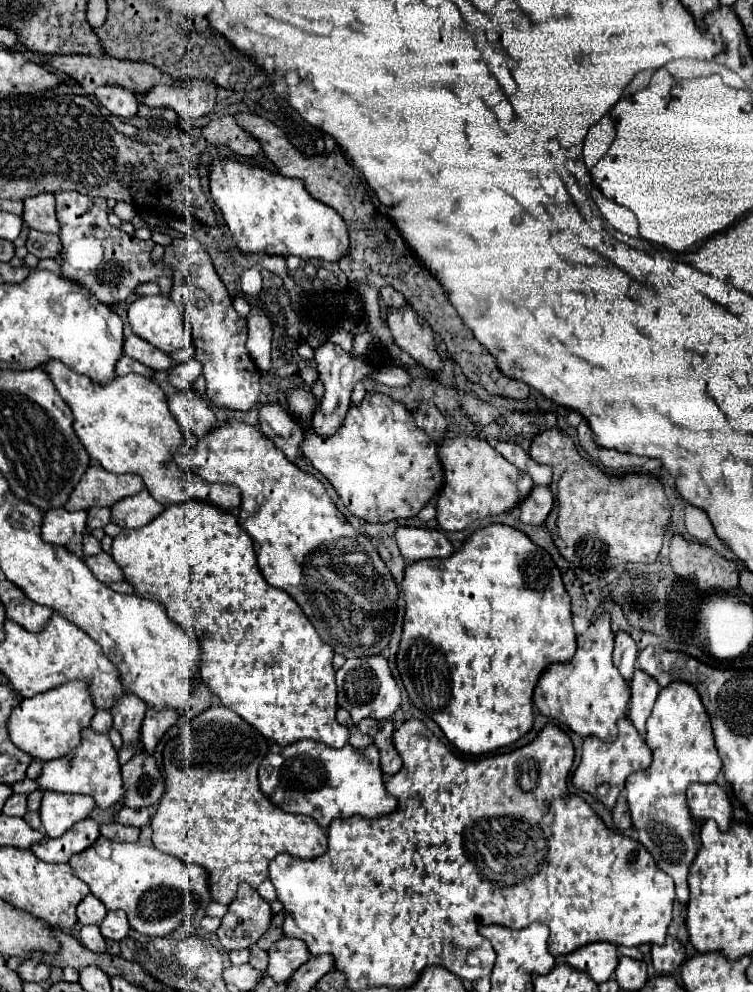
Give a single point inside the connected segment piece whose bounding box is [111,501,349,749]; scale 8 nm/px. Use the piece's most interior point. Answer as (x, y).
(262, 657)

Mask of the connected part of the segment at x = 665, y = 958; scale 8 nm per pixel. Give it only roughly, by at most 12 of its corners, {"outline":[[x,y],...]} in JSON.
{"outline":[[671,935],[653,945],[655,971],[671,975],[683,963],[683,945]]}

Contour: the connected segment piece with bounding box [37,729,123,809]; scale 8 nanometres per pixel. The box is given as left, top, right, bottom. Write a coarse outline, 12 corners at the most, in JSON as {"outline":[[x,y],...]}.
{"outline":[[93,729],[45,763],[43,791],[91,795],[99,809],[123,799],[117,751]]}

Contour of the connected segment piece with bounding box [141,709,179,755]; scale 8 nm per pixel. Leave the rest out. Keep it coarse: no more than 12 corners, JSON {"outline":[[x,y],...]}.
{"outline":[[149,709],[143,749],[153,755],[159,739],[177,723],[177,711]]}

